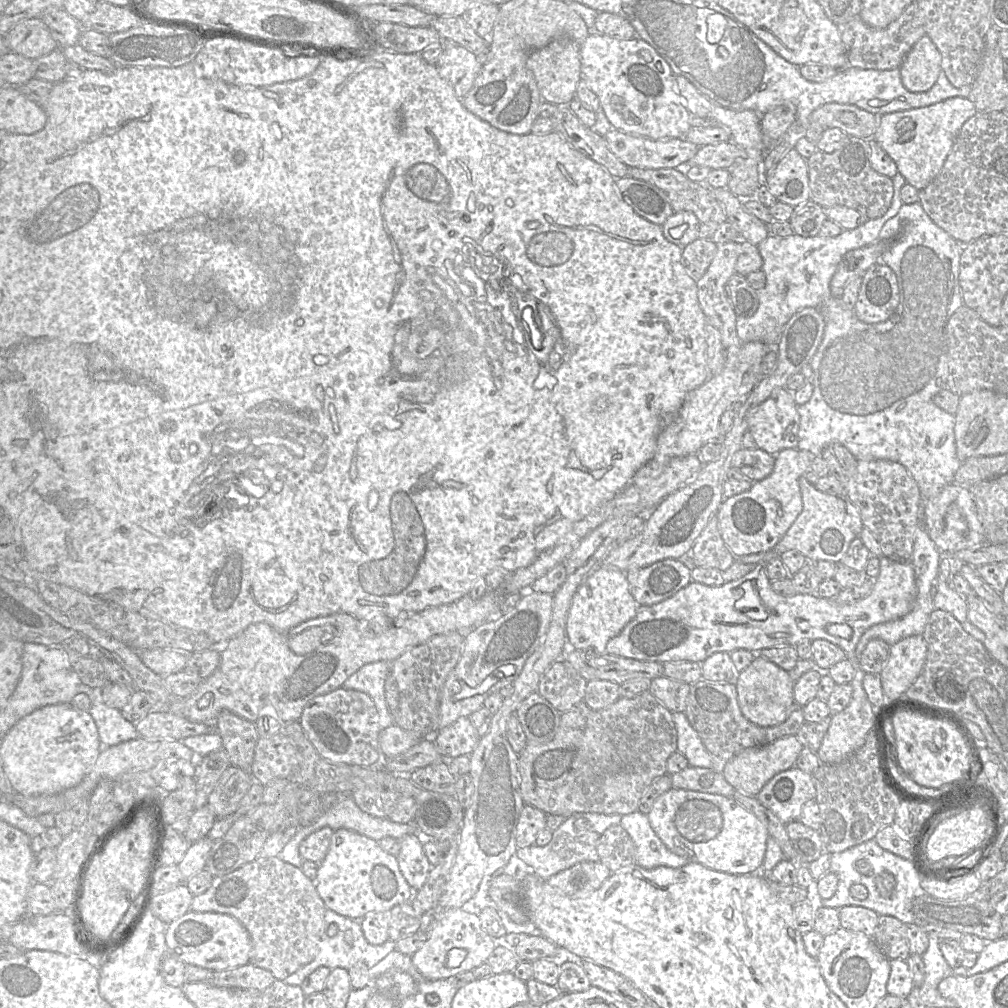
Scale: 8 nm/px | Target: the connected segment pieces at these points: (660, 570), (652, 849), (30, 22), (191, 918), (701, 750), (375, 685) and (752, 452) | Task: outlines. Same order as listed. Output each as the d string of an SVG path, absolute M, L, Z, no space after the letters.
M688 555L683 559L666 558L649 566L629 569L625 573L636 602L651 606L688 585L692 581L691 570Z
M639 810L623 815L619 824L636 846L636 864L639 866L679 868L691 862L671 852L652 829L648 816Z
M41 18L26 19L16 24L6 35L9 51L37 59L59 46Z
M189 911L167 925L166 945L170 953L185 964L215 971L236 968L249 963L252 949L250 936L234 917L217 912Z
M672 712L671 714L677 731L677 752L687 759L689 766L712 768L711 756L685 713Z
M377 661L363 665L343 683L345 689L362 691L374 701L379 715L379 725L385 729L394 724L385 695L385 682L390 674L391 662Z
M756 447L741 448L732 460L732 468L744 474L751 481L760 481L768 477L775 465L775 456Z

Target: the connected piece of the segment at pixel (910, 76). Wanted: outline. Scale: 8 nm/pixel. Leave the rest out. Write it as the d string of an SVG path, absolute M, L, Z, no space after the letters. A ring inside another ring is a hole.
M924 35L914 44L900 65L902 84L910 92L929 91L942 70L941 62L938 48Z

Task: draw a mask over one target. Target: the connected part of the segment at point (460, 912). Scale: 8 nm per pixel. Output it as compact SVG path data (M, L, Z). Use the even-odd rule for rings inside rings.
M436 906L436 909L425 918L422 929L427 933L427 939L411 959L420 974L428 980L446 979L463 971L473 971L487 962L498 946L498 940L481 926L479 915L466 912L462 908L442 909Z

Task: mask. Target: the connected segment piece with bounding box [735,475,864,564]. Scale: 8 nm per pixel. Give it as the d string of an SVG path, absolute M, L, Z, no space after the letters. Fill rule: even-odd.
M804 475L800 477L799 485L802 493L802 512L780 541L769 551L735 557L735 560L745 564L757 564L761 561L768 563L771 559L780 557L787 550L797 550L813 563L831 561L841 564L851 542L858 538L864 528L859 510L845 494L836 495L821 492Z

